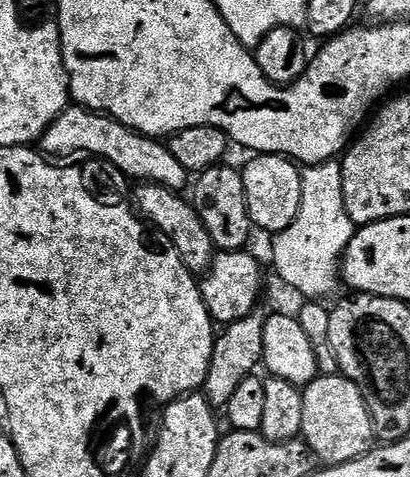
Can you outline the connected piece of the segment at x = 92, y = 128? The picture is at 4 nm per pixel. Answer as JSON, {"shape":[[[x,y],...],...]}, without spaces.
{"shape":[[[78,105],[68,106],[66,111],[49,125],[41,140],[41,151],[44,156],[79,155],[102,159],[111,163],[131,181],[156,183],[176,193],[182,192],[182,187],[189,183],[189,172],[169,153],[166,142],[149,135],[140,135],[124,123],[118,123],[110,115],[100,115],[97,111],[88,111]]]}

